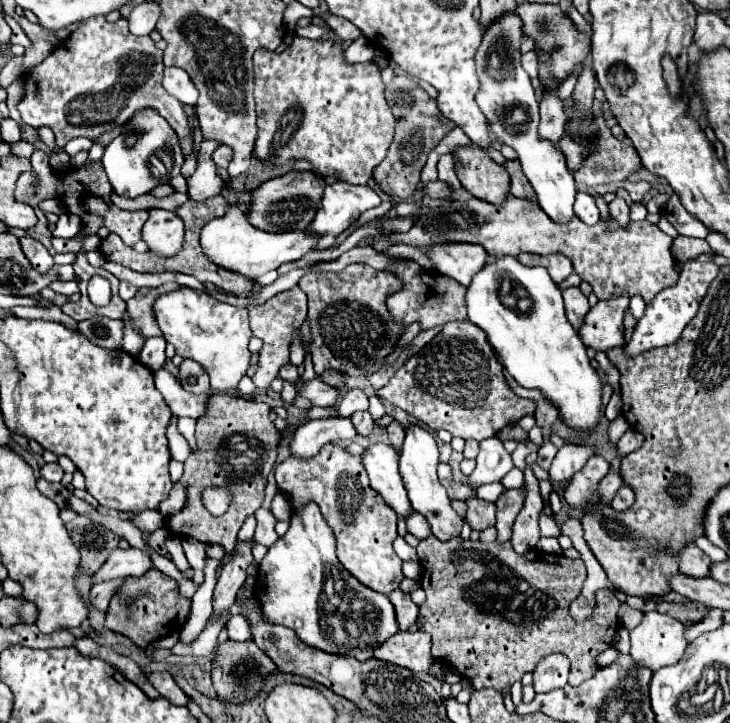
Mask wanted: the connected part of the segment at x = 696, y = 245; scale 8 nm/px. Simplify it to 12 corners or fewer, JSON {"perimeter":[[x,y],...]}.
{"perimeter":[[678,235],[672,243],[674,259],[686,263],[710,253],[706,239]]}

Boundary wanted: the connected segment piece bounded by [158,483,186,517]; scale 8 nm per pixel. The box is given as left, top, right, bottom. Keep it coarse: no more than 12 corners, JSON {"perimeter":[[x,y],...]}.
{"perimeter":[[174,483],[170,495],[158,505],[164,517],[178,513],[186,503],[180,483]]}

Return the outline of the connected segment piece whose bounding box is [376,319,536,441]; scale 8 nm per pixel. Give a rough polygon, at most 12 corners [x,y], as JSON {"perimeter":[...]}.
{"perimeter":[[446,323],[376,395],[476,441],[536,411],[486,333]]}

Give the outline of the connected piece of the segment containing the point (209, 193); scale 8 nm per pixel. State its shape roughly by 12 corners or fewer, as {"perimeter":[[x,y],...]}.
{"perimeter":[[202,141],[196,171],[186,179],[194,201],[216,197],[226,187],[212,163],[216,141]]}

